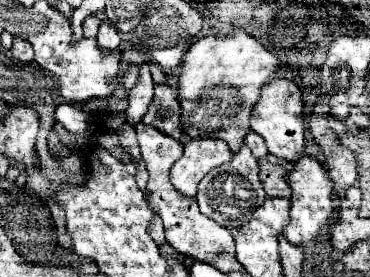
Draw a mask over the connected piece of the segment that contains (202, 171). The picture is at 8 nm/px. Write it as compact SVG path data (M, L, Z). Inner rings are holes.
M190 138L184 144L182 158L172 166L170 180L174 188L186 196L196 196L200 180L216 166L234 158L228 142L218 138Z

